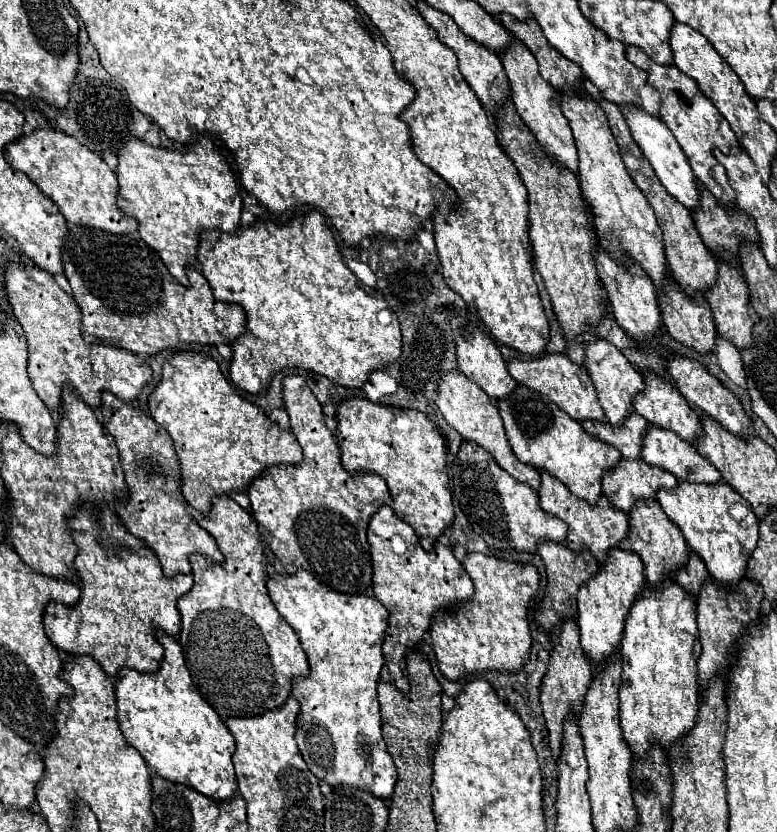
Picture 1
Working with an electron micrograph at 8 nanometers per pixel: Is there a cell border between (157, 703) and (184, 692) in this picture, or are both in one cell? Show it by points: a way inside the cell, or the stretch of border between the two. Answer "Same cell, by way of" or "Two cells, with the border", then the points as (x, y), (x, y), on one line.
Same cell, by way of (179, 698)

